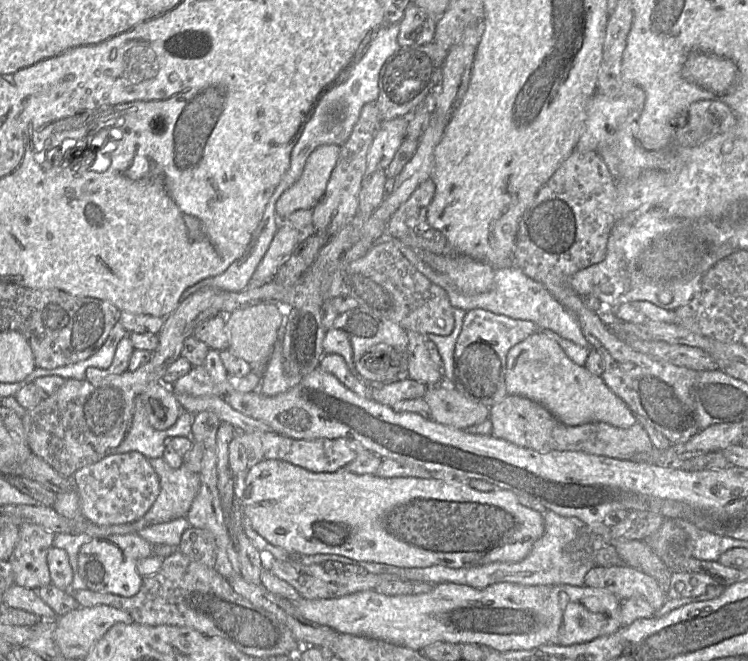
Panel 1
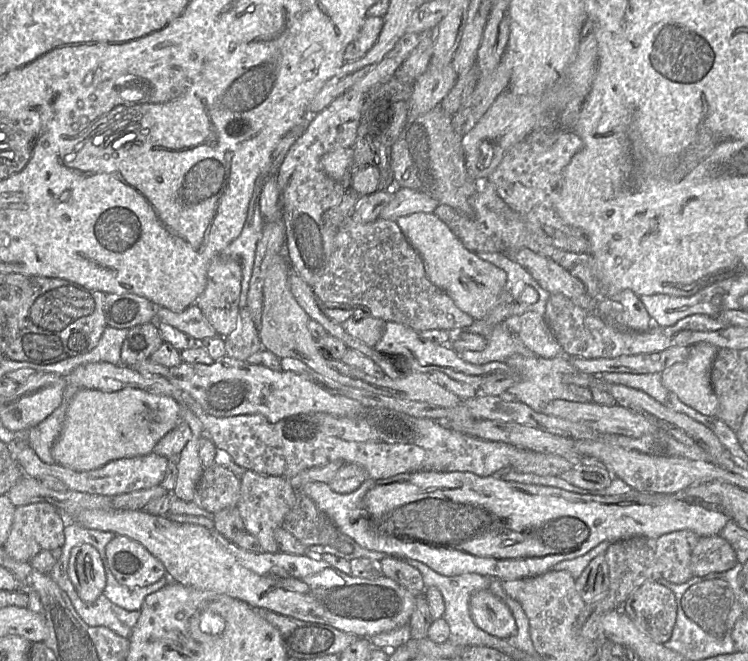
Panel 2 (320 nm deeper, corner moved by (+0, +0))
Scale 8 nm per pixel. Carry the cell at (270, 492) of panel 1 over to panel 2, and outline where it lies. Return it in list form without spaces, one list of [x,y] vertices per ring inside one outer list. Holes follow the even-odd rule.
[[[418,471],[399,474],[386,479],[368,478],[356,490],[347,494],[340,494],[333,491],[328,483],[309,482],[304,484],[297,492],[310,497],[318,508],[331,518],[342,534],[352,538],[365,549],[383,552],[390,556],[417,560],[445,576],[475,573],[492,579],[496,578],[501,581],[518,580],[542,575],[549,571],[556,563],[577,558],[603,541],[612,543],[635,536],[655,538],[680,530],[689,530],[698,538],[707,538],[719,536],[721,530],[729,521],[728,516],[723,513],[716,504],[710,504],[698,497],[693,497],[687,494],[686,489],[675,493],[643,492],[643,499],[638,501],[612,502],[611,500],[607,500],[607,497],[580,495],[559,488],[509,482],[492,476],[480,477],[470,472]]]

